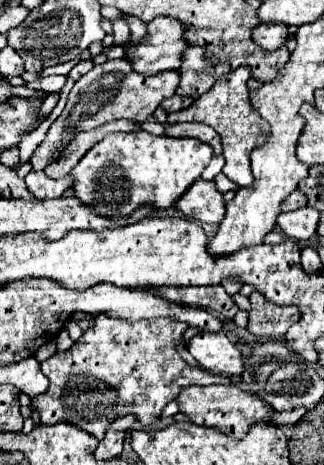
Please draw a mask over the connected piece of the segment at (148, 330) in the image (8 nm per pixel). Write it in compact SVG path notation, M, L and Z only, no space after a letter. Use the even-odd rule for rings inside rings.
M98 314L94 326L90 326L70 350L56 352L40 364L50 380L48 390L32 398L32 406L40 412L40 422L72 422L100 440L106 426L126 414L134 414L142 426L150 426L162 414L162 408L178 396L178 392L170 392L176 386L180 390L190 384L232 384L226 376L188 366L174 350L170 326L178 326L178 340L182 340L182 332L188 326L174 318L122 322Z

